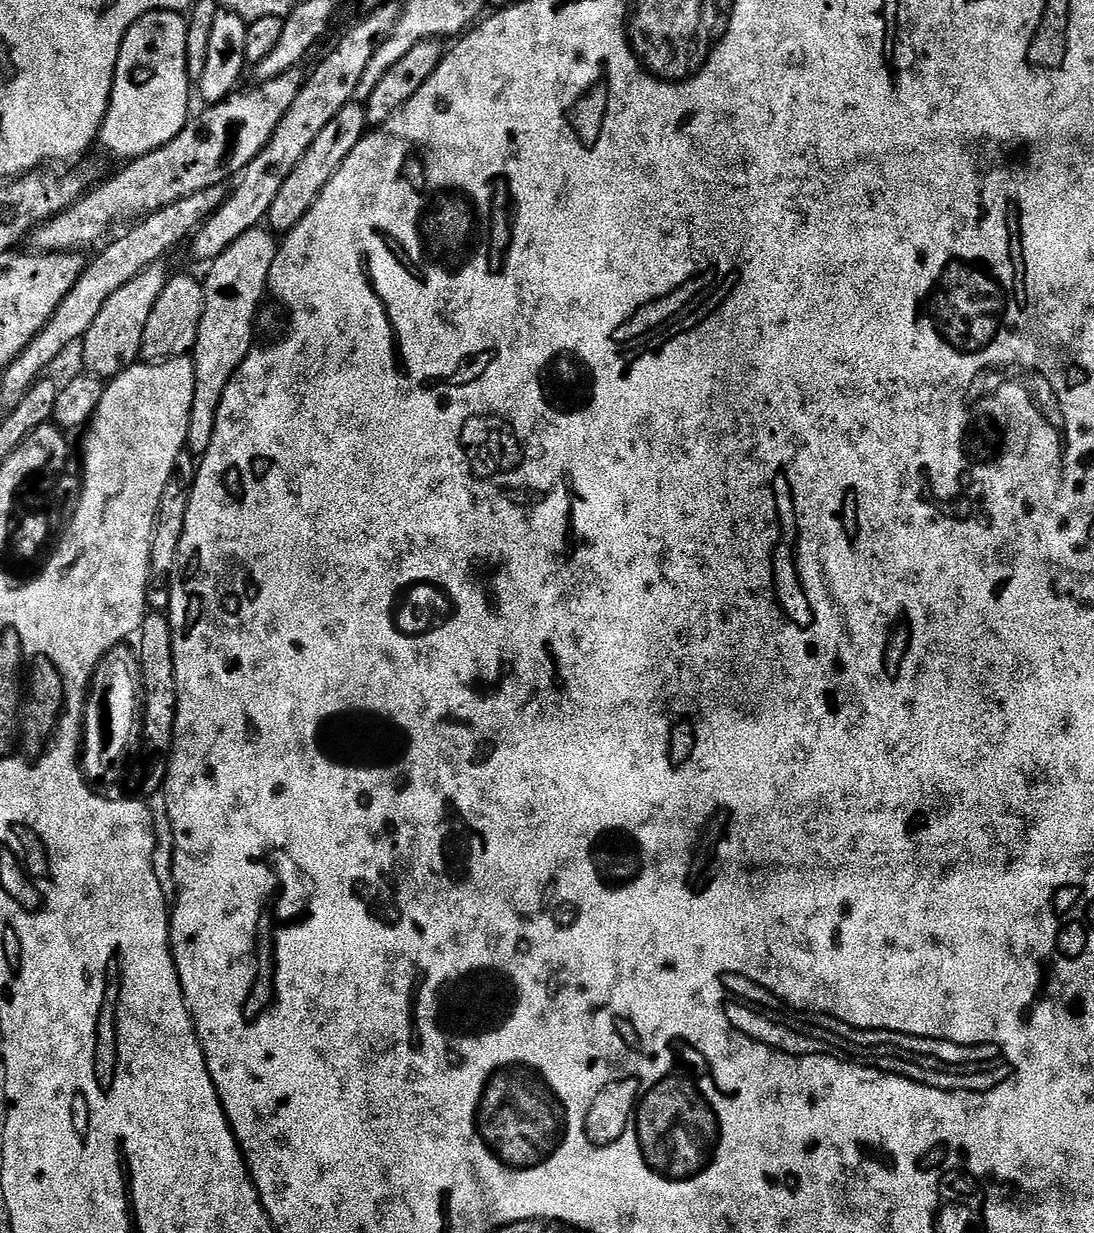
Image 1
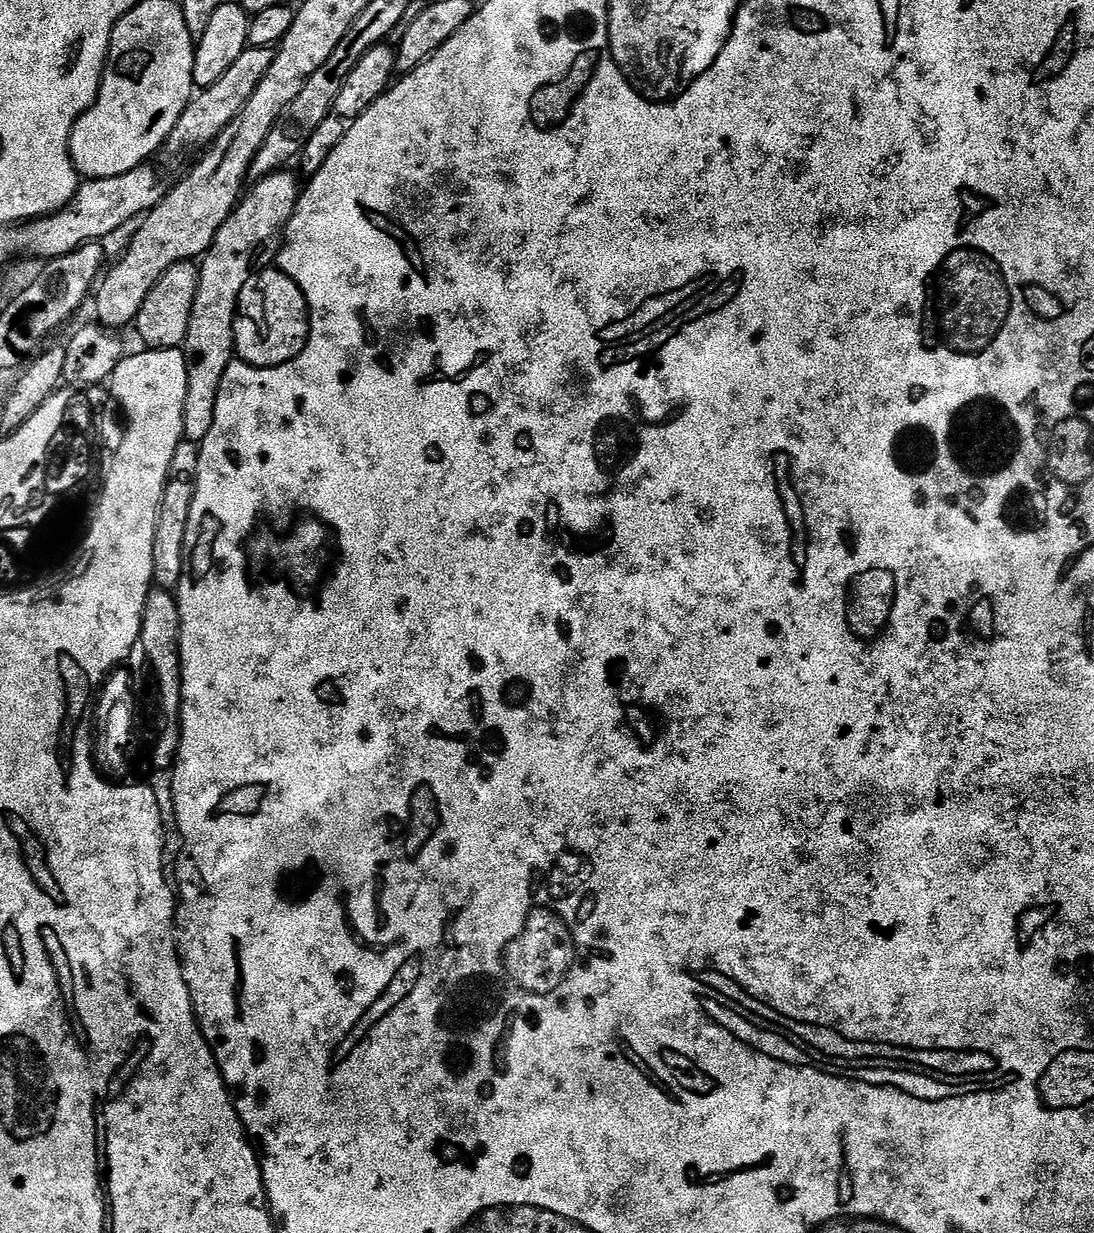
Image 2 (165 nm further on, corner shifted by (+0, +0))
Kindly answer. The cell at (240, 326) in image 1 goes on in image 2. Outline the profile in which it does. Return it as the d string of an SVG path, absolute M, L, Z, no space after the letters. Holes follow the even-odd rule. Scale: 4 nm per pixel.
M292 170L275 172L255 181L243 193L240 203L226 218L214 242L199 261L198 294L194 298L194 310L190 314L190 330L186 330L186 338L182 345L186 358L186 402L182 410L182 430L184 439L196 445L204 441L206 434L210 434L210 426L214 426L214 406L218 406L218 390L222 386L222 374L226 374L228 367L234 363L234 322L239 295L242 294L242 288L250 281L252 275L273 267L274 261L279 257L280 245L284 242L284 231L294 214L296 203L300 200L301 191L301 181L296 181Z

